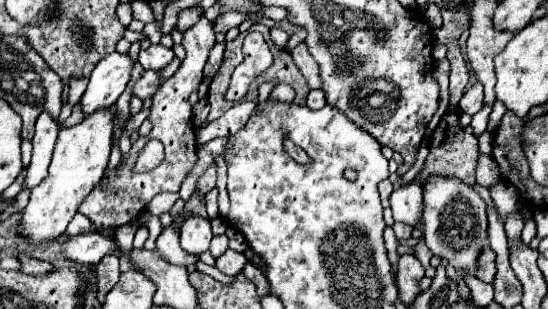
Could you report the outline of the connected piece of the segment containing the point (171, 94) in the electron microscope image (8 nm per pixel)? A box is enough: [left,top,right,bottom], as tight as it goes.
[79,17,215,231]

